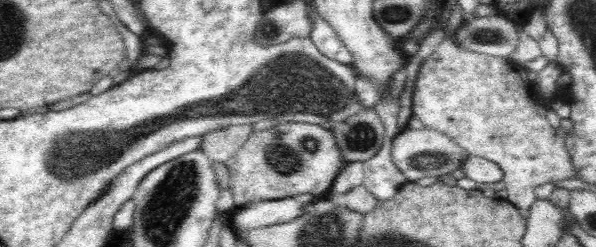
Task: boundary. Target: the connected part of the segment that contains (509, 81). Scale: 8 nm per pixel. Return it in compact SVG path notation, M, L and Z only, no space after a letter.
M445 37L421 62L411 97L412 115L421 121L423 127L441 131L451 136L470 155L499 165L506 183L506 200L517 206L524 218L535 203L535 187L569 178L578 179L574 174L572 157L565 148L565 139L557 135L548 122L545 116L547 107L534 90L534 82L527 78L526 72L511 59L459 48L453 38Z

